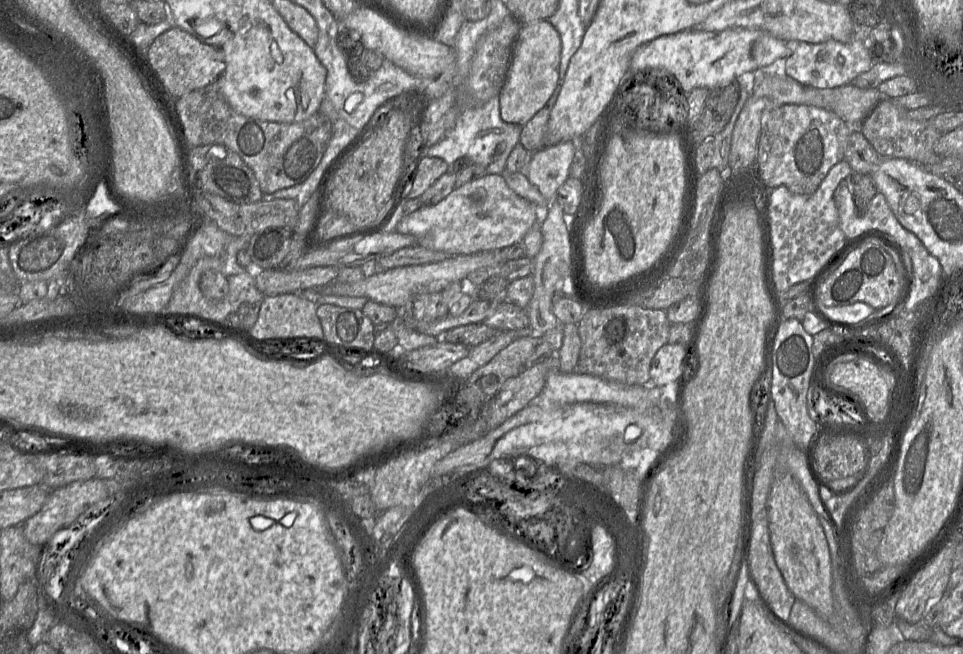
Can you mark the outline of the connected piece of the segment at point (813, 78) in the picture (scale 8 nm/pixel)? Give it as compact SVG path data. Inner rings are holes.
M852 39L848 42L829 40L816 44L793 44L792 53L786 57L785 71L789 77L804 86L827 89L850 84L855 77L868 71L871 66L872 59L863 39Z

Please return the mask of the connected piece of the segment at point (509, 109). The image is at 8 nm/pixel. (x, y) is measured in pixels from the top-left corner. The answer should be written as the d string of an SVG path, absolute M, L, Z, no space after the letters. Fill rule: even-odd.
M548 20L521 24L506 79L498 96L501 119L524 126L545 106L555 90L559 77L561 38Z

